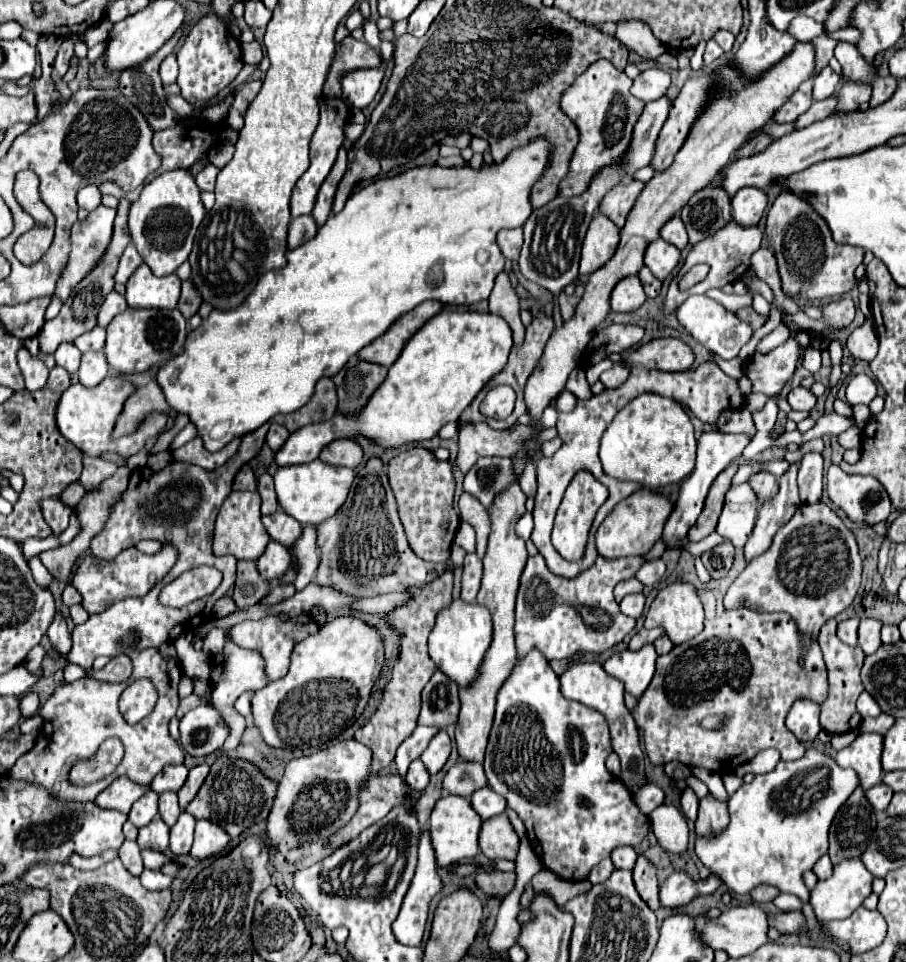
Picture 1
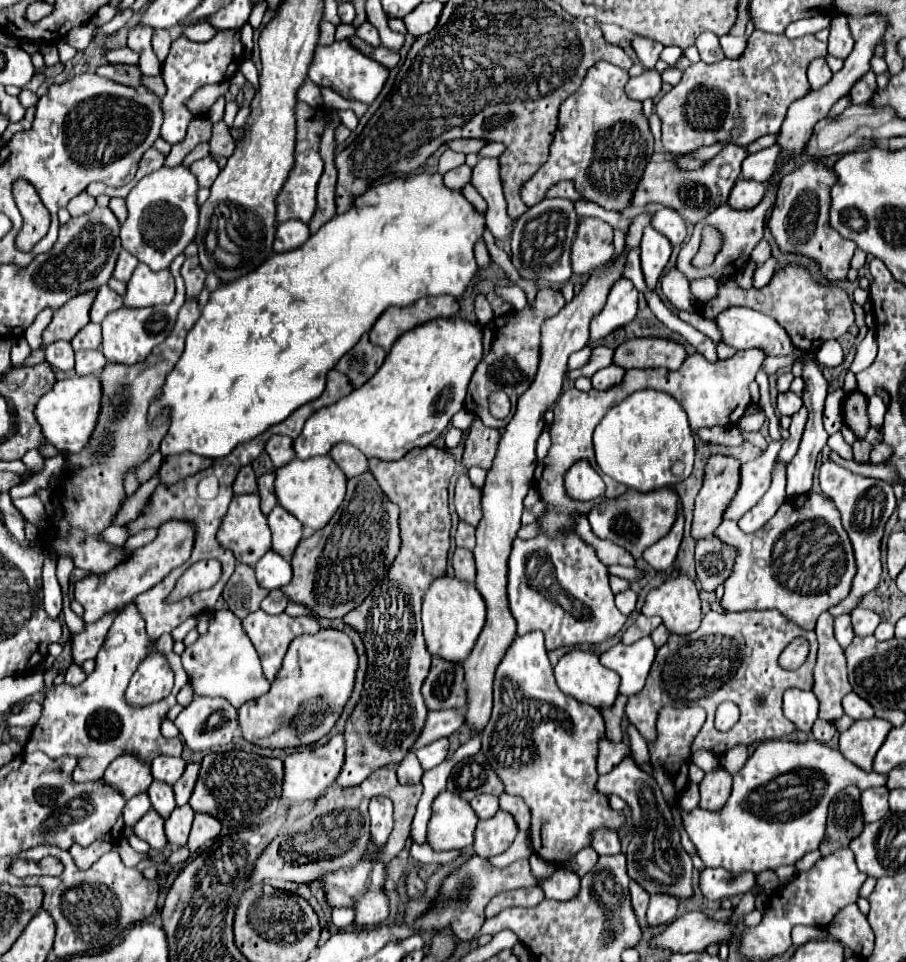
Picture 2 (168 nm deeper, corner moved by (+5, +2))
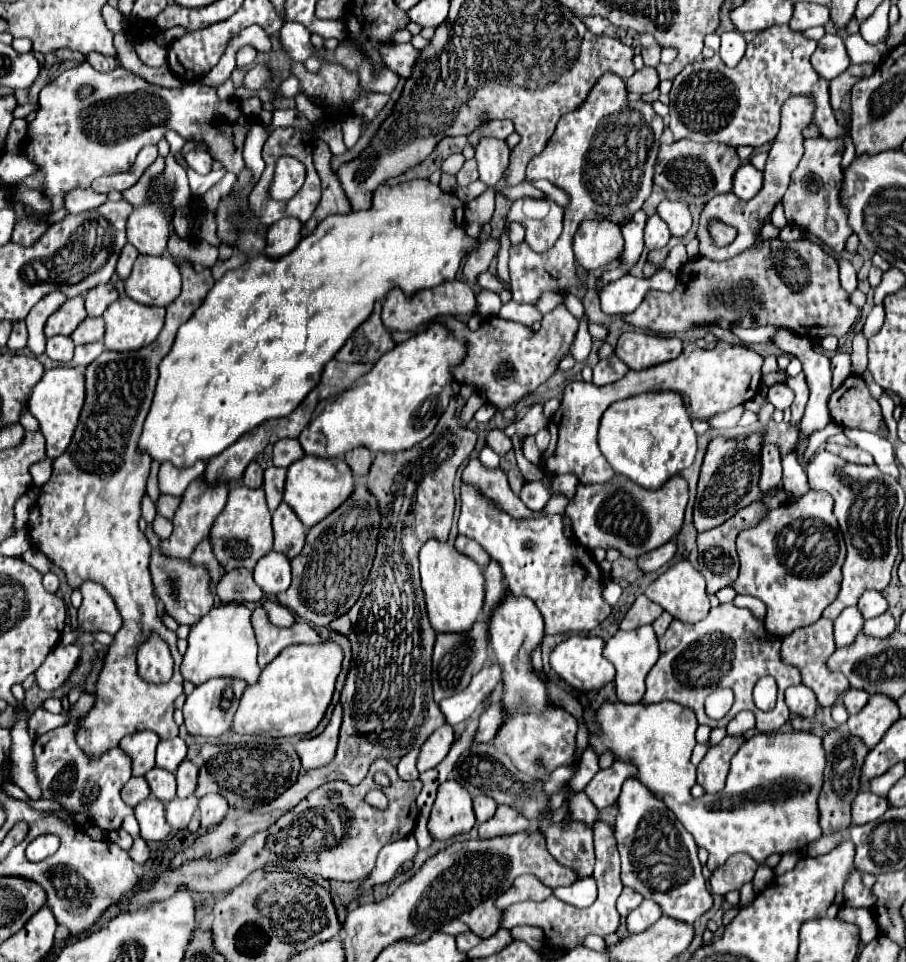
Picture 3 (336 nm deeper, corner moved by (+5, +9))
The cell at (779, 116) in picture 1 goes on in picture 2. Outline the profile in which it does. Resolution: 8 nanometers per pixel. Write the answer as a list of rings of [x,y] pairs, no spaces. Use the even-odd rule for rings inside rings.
[[[753,30],[747,50],[739,60],[719,60],[713,64],[697,62],[691,64],[677,86],[673,86],[655,106],[657,114],[663,122],[663,146],[673,154],[685,154],[693,152],[701,146],[711,146],[717,142],[723,144],[737,144],[737,146],[749,146],[761,136],[777,134],[785,112],[789,104],[809,92],[807,82],[807,66],[811,60],[827,54],[827,44],[819,42],[815,36],[803,36],[799,40],[789,40],[785,34],[765,34],[759,30]]]

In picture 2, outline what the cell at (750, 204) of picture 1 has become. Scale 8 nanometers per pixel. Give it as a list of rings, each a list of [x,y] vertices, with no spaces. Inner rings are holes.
[[[739,178],[729,194],[727,204],[735,210],[749,210],[749,208],[755,208],[763,200],[763,196],[765,196],[765,184]]]

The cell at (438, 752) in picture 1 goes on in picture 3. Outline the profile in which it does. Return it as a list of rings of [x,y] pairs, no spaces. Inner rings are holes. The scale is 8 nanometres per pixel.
[[[447,725],[439,727],[439,731],[435,731],[427,739],[427,743],[423,743],[419,761],[417,761],[417,769],[423,773],[427,769],[433,769],[437,763],[441,763],[447,757],[451,743],[453,743],[453,729]]]

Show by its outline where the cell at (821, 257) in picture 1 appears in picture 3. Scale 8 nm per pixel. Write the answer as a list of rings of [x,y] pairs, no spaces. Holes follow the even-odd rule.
[[[825,137],[805,139],[805,153],[797,169],[791,173],[789,189],[781,199],[789,225],[803,231],[811,231],[837,253],[845,249],[845,241],[853,233],[851,227],[847,225],[847,213],[843,211],[843,207],[839,207],[839,183],[843,177],[841,155],[843,143],[837,139],[835,141]]]

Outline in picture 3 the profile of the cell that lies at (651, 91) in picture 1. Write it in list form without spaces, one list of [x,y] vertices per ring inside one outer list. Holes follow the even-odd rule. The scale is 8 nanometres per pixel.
[[[643,67],[639,71],[635,71],[633,77],[625,79],[625,85],[627,85],[627,91],[629,93],[651,93],[657,85],[659,85],[659,75],[657,75],[657,69],[653,67]]]

